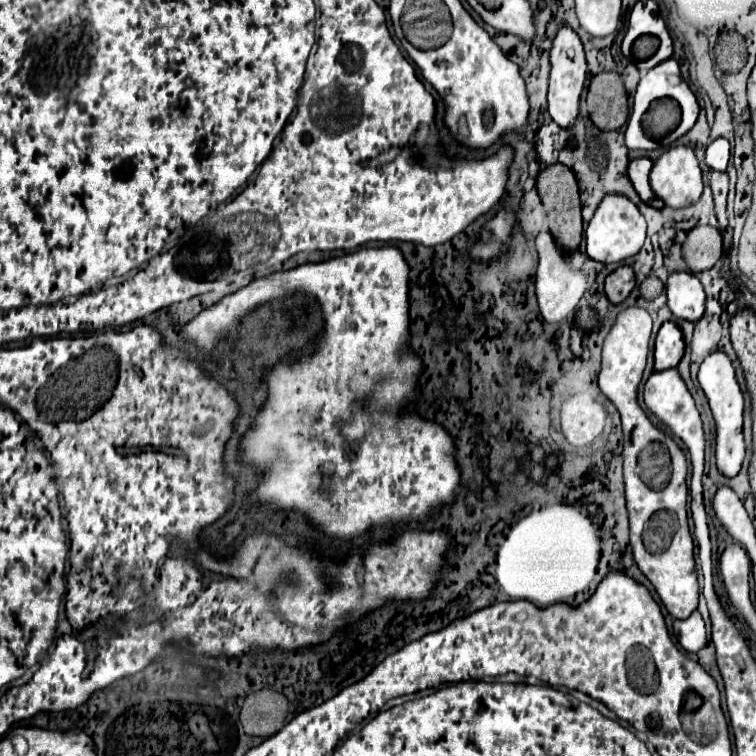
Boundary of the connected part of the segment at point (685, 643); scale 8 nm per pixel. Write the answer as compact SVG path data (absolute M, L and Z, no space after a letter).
M694 611L688 619L676 619L672 629L676 633L678 643L690 653L700 651L706 643L706 629L698 611Z

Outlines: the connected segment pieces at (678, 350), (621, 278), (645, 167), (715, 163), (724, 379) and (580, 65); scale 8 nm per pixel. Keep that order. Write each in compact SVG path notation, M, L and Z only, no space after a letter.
M668 321L660 327L656 337L656 351L654 351L654 371L672 369L680 363L684 355L684 339L682 331L676 323Z
M618 267L606 277L606 295L612 303L622 303L630 295L634 285L632 267Z
M646 157L634 159L634 161L630 161L630 165L628 165L630 181L632 181L634 189L638 191L640 199L642 199L644 203L648 203L648 201L654 199L654 193L652 193L650 183L648 183L648 173L650 173L650 169L652 169L652 161L646 159Z
M714 139L706 147L706 165L714 171L726 171L730 159L730 145L726 139Z
M716 351L704 359L698 371L698 383L708 399L712 417L716 421L716 465L718 471L724 477L734 477L738 475L744 459L744 435L742 435L742 411L744 411L744 397L742 391L736 383L734 367L730 359L722 353Z
M566 23L558 29L554 37L552 51L550 51L550 65L552 71L550 71L550 87L548 87L548 113L558 125L570 127L578 115L578 99L586 79L586 59L578 33Z

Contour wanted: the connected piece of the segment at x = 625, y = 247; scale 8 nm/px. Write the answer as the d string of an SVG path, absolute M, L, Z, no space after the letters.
M606 195L596 207L596 213L588 223L584 237L586 237L586 251L594 261L618 263L636 255L642 249L646 239L646 221L638 211L638 207L628 197Z

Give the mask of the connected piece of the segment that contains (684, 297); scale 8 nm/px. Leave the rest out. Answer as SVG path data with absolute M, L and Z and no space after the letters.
M686 271L672 273L666 283L668 307L676 319L698 321L704 315L704 289L702 283Z

